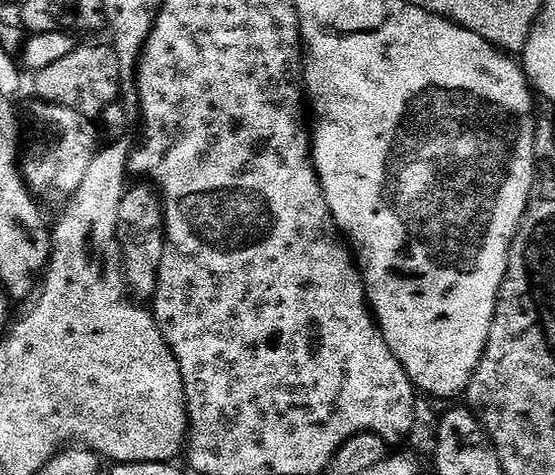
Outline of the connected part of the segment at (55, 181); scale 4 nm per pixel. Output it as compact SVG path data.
M40 103L38 107L35 116L47 127L47 132L51 135L51 141L48 142L47 149L40 154L39 160L35 156L29 157L28 160L26 157L22 169L27 186L32 190L38 189L40 172L49 191L74 194L81 186L89 166L93 166L93 158L100 150L100 129L92 117L77 114L77 110L69 110L65 106L44 103Z

